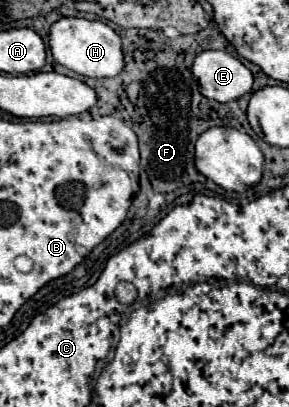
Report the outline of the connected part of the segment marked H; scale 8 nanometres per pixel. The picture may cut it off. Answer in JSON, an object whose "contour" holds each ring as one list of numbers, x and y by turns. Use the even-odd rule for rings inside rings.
{"contour":[[61,18,49,30,49,48,53,58,83,76,91,78,113,78,123,70,123,52,121,38,115,34,111,26,101,20,85,20,85,18]]}

